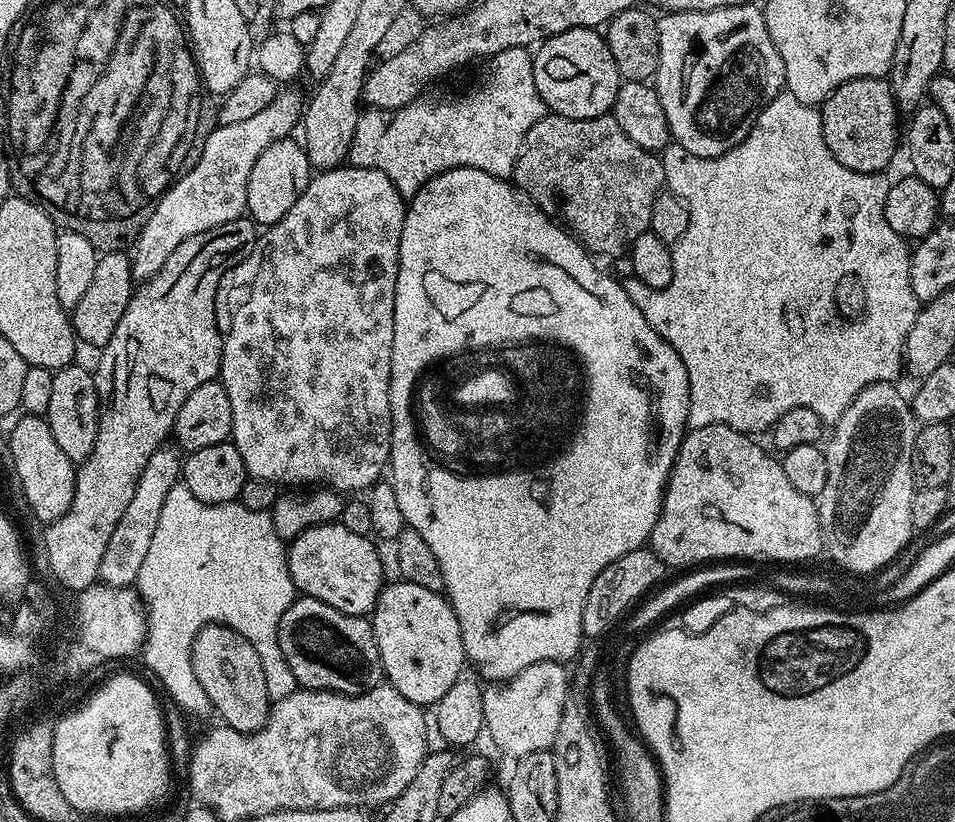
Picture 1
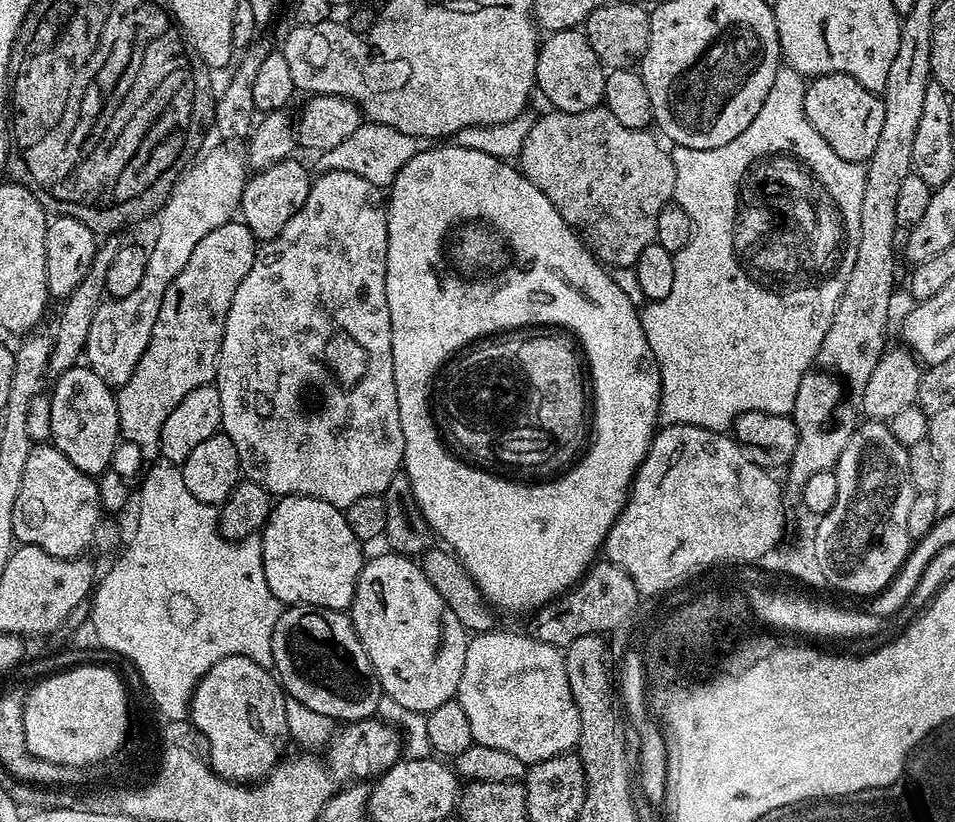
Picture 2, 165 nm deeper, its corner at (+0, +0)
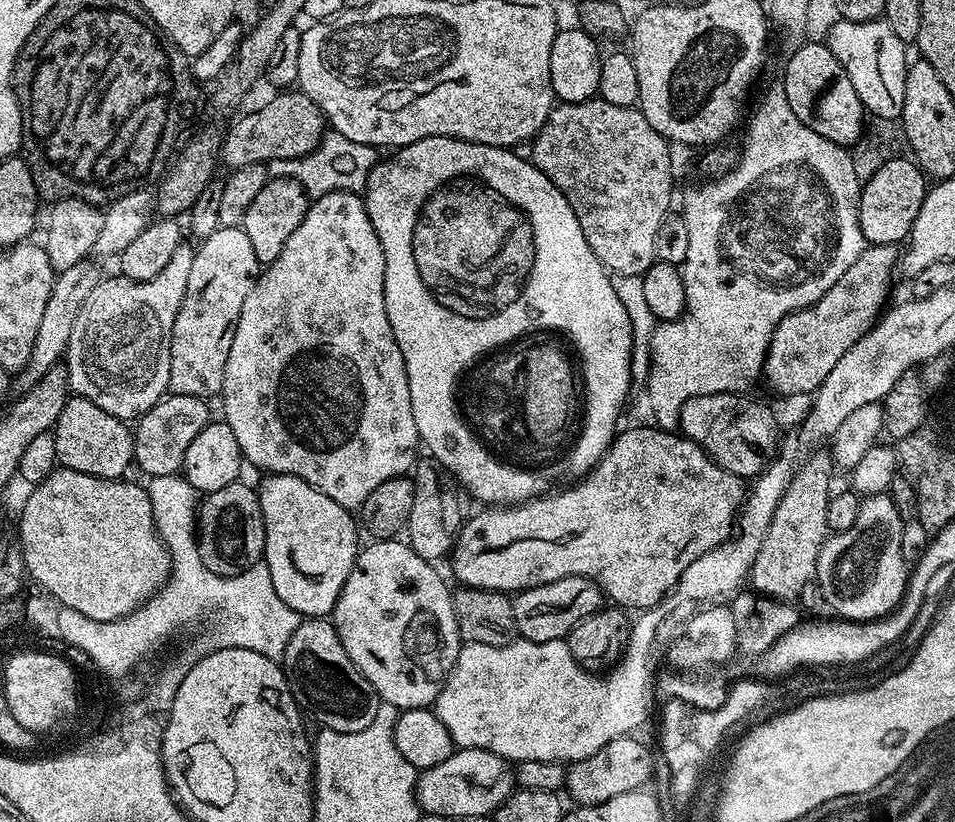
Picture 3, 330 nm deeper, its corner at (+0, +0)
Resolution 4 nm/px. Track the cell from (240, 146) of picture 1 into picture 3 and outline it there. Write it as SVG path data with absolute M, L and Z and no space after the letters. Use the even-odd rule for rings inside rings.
M181 246L174 250L174 258L162 271L149 280L125 280L119 274L101 279L90 290L78 310L74 326L70 331L70 342L66 353L68 386L75 395L94 402L106 414L125 422L135 422L145 416L169 391L170 382L170 338L174 330L174 318L178 318L178 306L186 294L186 281L190 278L193 249Z

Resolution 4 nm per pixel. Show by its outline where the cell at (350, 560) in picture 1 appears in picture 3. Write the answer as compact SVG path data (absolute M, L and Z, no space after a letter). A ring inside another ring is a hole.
M268 474L263 479L258 484L266 534L262 562L270 570L270 582L274 582L278 598L301 618L327 617L356 561L357 521L349 509L338 506L334 498L326 498L302 478Z

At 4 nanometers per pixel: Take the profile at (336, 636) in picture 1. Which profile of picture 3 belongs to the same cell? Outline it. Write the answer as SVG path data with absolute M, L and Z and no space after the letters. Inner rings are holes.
M301 619L298 630L286 642L282 667L296 703L305 713L313 712L323 727L353 732L366 730L374 722L382 703L380 695L366 682L358 666L350 662L350 654L346 654L331 619Z

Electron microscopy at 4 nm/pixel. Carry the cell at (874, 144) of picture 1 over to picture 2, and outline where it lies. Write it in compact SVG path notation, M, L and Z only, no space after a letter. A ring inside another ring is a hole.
M826 74L809 79L804 90L804 109L810 126L826 138L826 146L838 158L859 164L872 157L882 134L884 101L877 93L866 90L862 82L850 78L850 74Z

